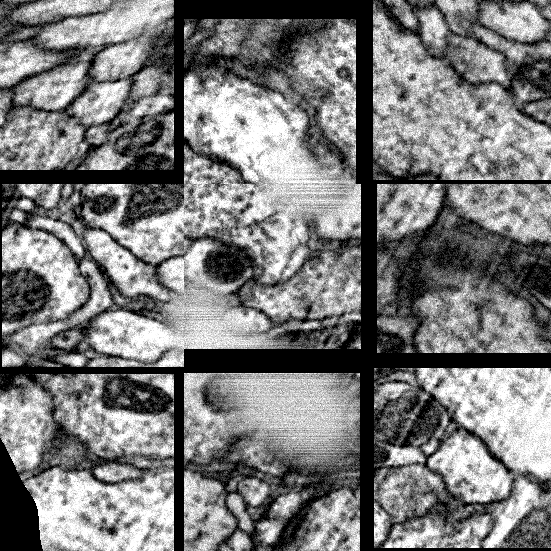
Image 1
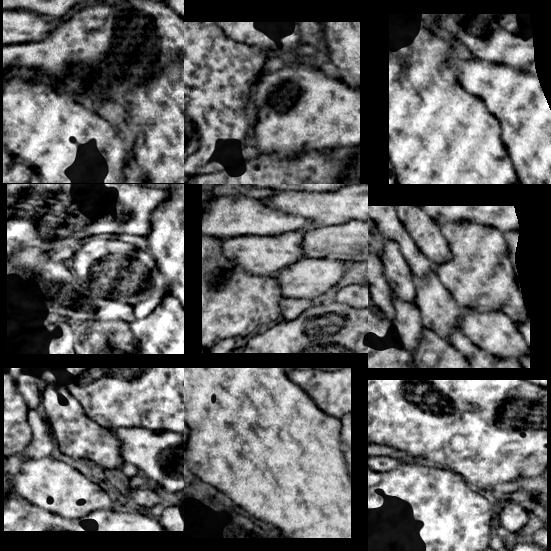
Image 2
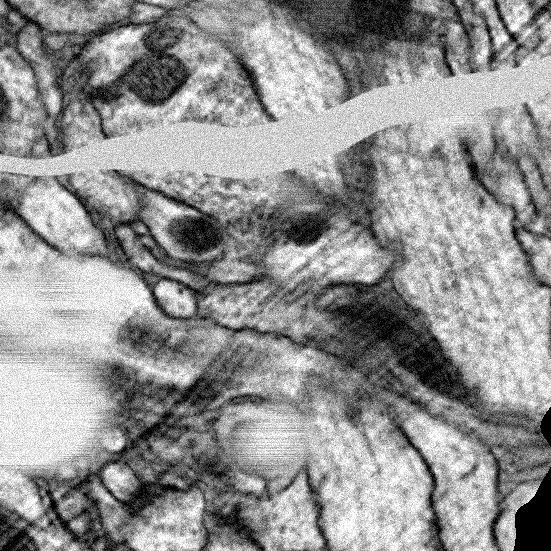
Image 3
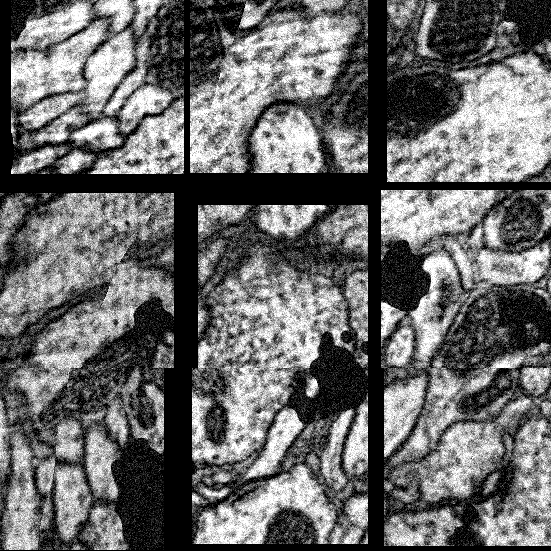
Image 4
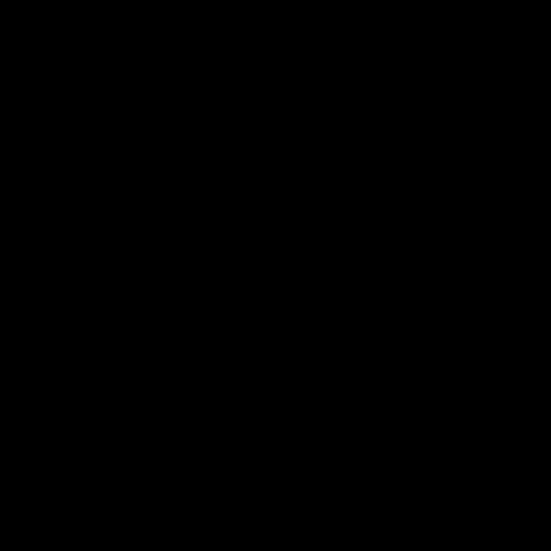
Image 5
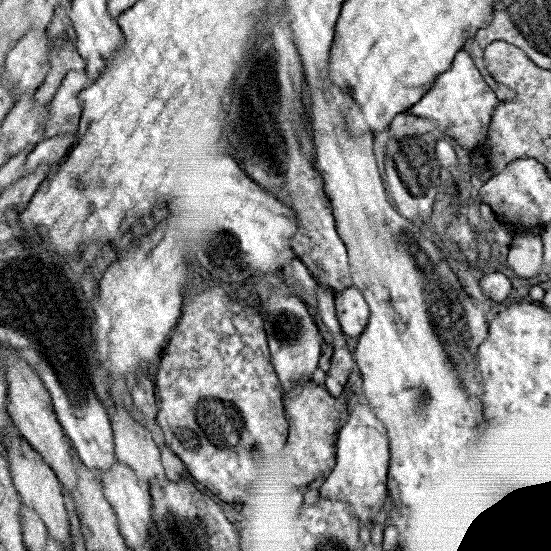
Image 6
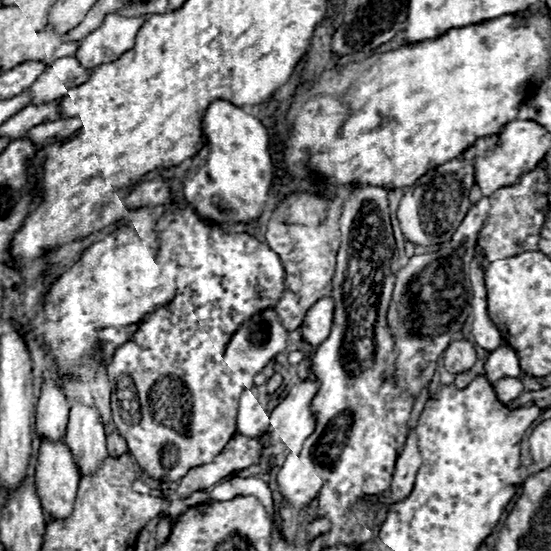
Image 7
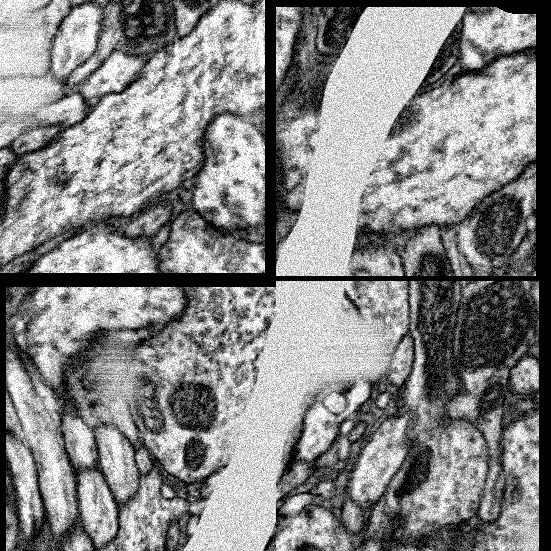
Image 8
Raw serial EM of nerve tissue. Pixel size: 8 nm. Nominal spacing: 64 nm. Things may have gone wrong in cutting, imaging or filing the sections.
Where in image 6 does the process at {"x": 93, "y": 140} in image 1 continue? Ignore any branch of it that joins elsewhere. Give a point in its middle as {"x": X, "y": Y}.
{"x": 172, "y": 464}

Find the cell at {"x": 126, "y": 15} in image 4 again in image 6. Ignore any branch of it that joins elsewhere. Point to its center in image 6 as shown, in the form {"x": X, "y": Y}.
{"x": 12, "y": 19}

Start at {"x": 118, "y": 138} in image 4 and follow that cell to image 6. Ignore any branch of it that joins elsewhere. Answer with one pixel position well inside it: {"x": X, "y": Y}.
{"x": 51, "y": 151}

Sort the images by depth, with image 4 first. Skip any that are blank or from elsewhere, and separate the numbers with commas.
4, 8, 7, 1, 2, 3, 6

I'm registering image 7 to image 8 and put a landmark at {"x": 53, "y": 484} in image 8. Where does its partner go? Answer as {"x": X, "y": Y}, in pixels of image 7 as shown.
{"x": 9, "y": 458}

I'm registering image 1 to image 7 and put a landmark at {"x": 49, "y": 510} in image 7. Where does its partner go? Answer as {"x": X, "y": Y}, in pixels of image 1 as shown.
{"x": 10, "y": 90}

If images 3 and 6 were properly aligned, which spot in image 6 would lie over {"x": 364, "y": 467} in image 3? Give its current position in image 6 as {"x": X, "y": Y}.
{"x": 380, "y": 57}

